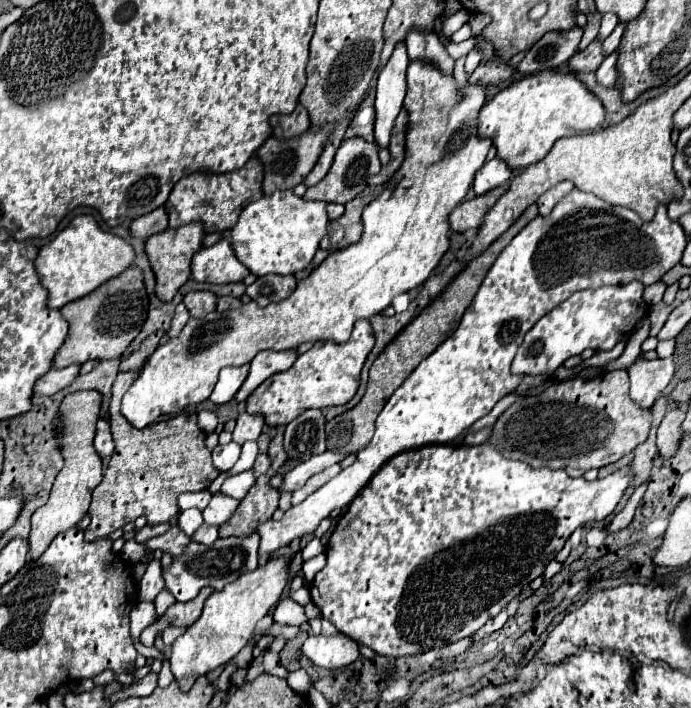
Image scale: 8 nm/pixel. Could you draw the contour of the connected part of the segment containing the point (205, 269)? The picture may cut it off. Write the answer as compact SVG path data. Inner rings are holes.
M221 239L219 243L203 247L193 255L191 273L195 281L221 285L243 281L249 275L249 269L239 263L239 259L235 259L231 243L227 239Z

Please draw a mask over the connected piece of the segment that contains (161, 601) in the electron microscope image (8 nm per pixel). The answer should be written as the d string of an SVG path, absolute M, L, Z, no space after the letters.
M163 589L157 597L155 597L155 609L157 609L157 615L163 615L165 611L167 611L167 607L171 607L173 603L175 603L175 599L173 599L173 595L167 591L167 589Z

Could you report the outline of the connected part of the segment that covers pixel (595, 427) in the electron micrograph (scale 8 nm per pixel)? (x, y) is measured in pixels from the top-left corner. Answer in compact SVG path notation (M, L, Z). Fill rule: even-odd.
M605 371L595 379L571 379L571 381L555 381L539 395L525 395L517 403L513 403L493 425L493 431L487 443L497 445L497 451L509 459L521 459L531 467L551 467L563 469L571 477L581 477L589 469L599 469L609 463L619 461L623 455L633 451L639 443L643 443L649 435L651 411L637 407L629 399L629 375L627 371ZM605 435L605 441L599 443L599 437Z

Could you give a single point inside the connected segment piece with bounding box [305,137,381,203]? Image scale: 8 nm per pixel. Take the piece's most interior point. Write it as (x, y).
(356, 160)

